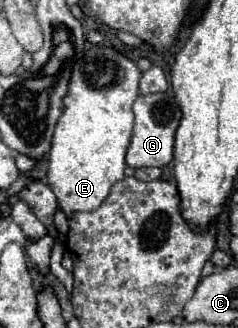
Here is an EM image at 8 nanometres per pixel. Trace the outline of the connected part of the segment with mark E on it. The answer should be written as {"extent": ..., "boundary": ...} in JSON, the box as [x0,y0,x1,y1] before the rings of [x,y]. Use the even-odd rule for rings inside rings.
{"extent":[46,46,142,216],"boundary":[[[92,46],[90,50],[84,52],[80,60],[76,60],[68,84],[68,94],[62,100],[64,110],[62,116],[58,118],[52,136],[52,148],[48,152],[48,176],[46,176],[46,184],[54,190],[58,206],[68,216],[80,210],[96,210],[106,200],[110,186],[124,178],[124,168],[126,168],[124,156],[132,138],[132,124],[134,124],[132,104],[138,96],[140,76],[142,72],[138,70],[138,66],[110,46]]]}

